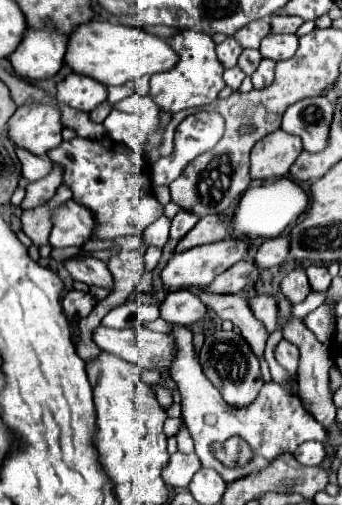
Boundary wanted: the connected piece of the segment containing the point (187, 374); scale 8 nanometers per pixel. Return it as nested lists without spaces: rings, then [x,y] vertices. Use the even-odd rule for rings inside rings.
[[[170,325],[170,337],[174,339],[174,359],[170,367],[170,375],[176,383],[176,389],[182,397],[182,417],[188,423],[188,431],[194,439],[196,455],[202,461],[202,467],[210,467],[218,471],[226,481],[234,481],[244,477],[246,473],[254,473],[264,469],[278,453],[282,451],[294,451],[304,441],[324,441],[324,429],[320,429],[320,423],[312,421],[312,415],[306,413],[306,409],[300,405],[298,397],[288,397],[284,389],[276,383],[266,383],[252,405],[248,407],[232,407],[222,401],[218,389],[212,385],[212,381],[204,375],[198,353],[192,343],[192,331],[184,325]],[[230,437],[242,437],[250,449],[252,459],[248,465],[242,467],[226,467],[212,455],[212,443],[226,441]]]

